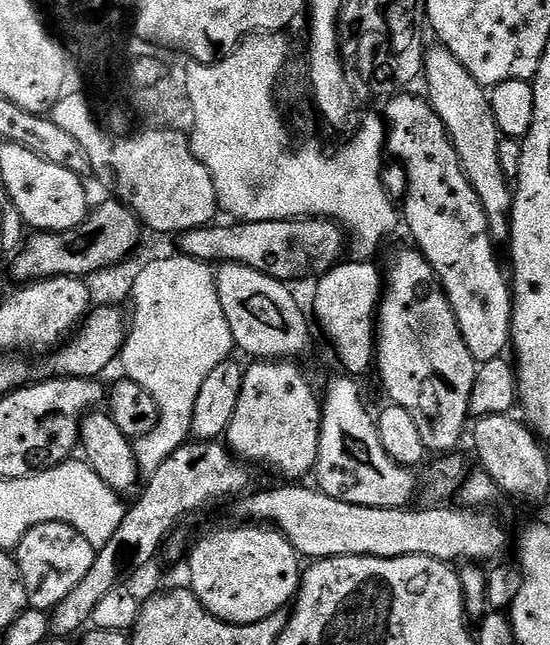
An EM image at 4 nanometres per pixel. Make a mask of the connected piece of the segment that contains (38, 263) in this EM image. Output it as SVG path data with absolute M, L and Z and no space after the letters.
M115 198L108 199L97 207L95 205L87 218L73 230L33 233L12 258L12 274L20 280L18 282L54 276L87 278L100 269L129 259L140 244L141 222L128 205Z

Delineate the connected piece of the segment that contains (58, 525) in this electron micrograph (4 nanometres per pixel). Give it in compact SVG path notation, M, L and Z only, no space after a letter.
M42 522L42 526L34 526L34 530L26 533L14 549L20 580L28 591L28 608L51 613L62 598L90 574L97 551L86 538L82 538L82 534L78 534L78 530L74 530L74 526L62 522Z

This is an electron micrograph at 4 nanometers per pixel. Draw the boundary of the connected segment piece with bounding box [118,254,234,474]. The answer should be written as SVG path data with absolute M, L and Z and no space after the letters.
M183 254L177 257L177 260L172 256L165 260L152 260L137 271L130 297L130 327L118 357L118 364L124 367L123 375L142 386L157 403L159 420L156 428L134 444L137 466L144 474L158 470L158 466L162 466L162 462L166 462L166 458L170 458L170 454L174 454L174 450L178 450L189 439L194 402L198 402L198 390L202 390L202 382L210 378L214 366L229 360L234 352L230 322L226 322L226 314L222 314L213 265L203 260L190 260Z

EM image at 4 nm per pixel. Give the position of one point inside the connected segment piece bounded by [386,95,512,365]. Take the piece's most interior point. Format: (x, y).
(443, 214)

